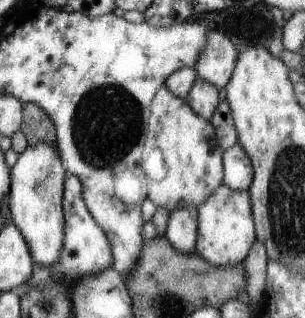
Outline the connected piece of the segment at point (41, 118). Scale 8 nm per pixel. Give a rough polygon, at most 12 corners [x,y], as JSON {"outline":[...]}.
{"outline":[[35,103],[23,104],[24,133],[30,146],[56,143],[55,122]]}

